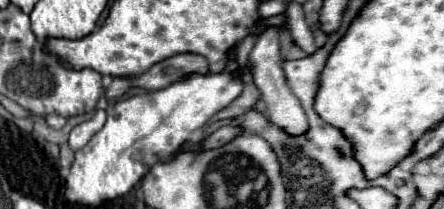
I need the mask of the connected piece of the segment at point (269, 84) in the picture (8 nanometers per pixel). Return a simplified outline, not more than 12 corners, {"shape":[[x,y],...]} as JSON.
{"shape":[[279,31],[259,35],[247,61],[267,119],[287,135],[309,129],[287,85]]}

